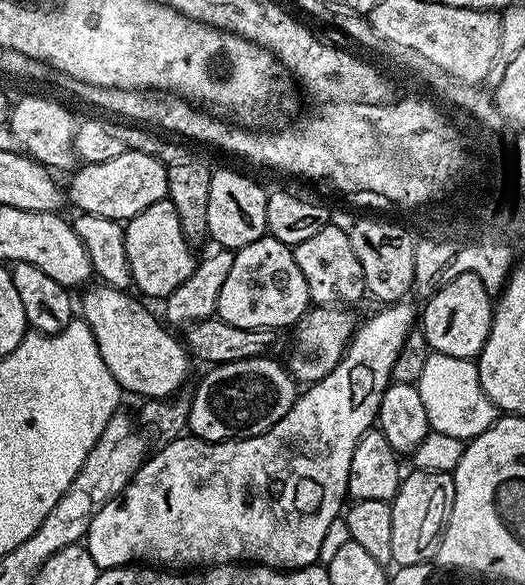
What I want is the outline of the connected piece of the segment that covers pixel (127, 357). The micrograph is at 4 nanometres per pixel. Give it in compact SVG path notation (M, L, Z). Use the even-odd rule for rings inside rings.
M90 285L81 292L81 318L92 329L100 357L108 365L108 373L117 381L123 392L142 395L146 399L164 399L173 396L183 386L190 371L191 356L183 340L165 331L163 320L145 307L141 298L133 299L130 293L105 285Z

